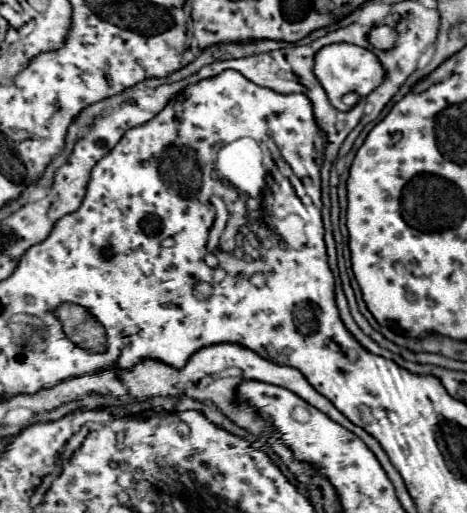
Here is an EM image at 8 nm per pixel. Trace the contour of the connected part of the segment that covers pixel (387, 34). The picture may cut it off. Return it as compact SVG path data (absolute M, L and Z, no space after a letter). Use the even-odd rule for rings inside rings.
M378 25L374 27L368 34L368 40L376 49L386 51L392 49L396 45L396 33L394 27L390 25Z

